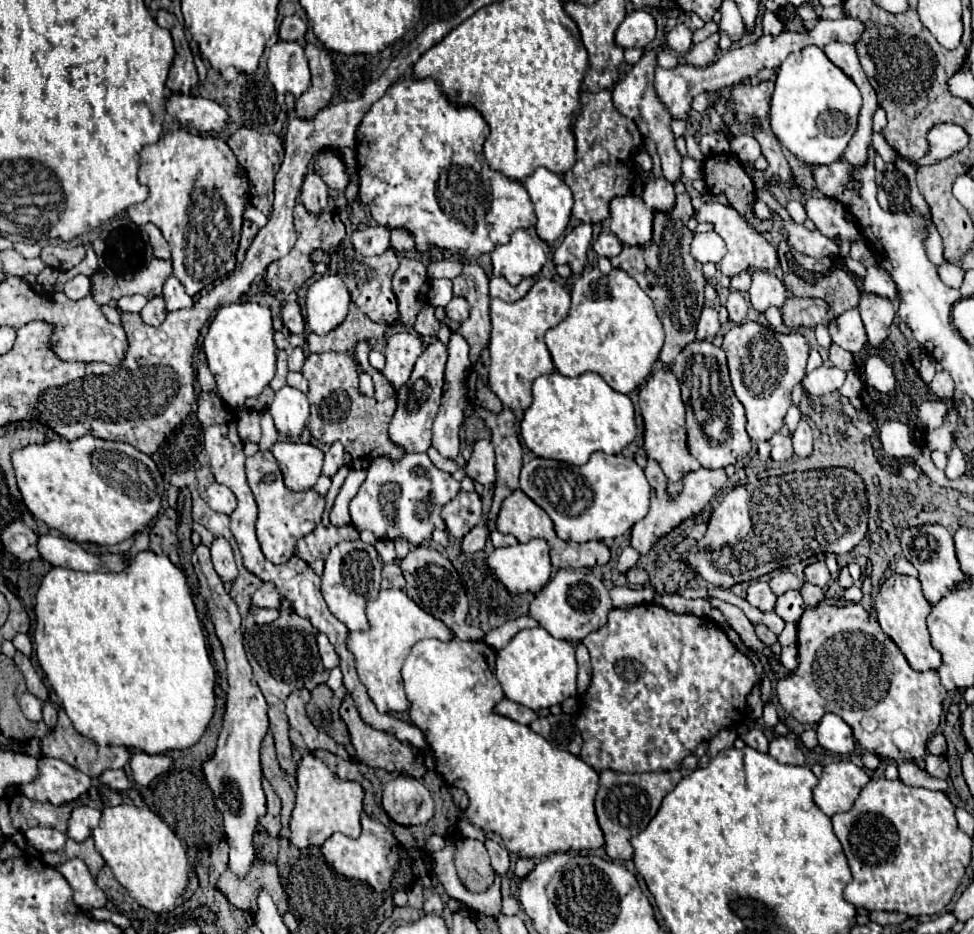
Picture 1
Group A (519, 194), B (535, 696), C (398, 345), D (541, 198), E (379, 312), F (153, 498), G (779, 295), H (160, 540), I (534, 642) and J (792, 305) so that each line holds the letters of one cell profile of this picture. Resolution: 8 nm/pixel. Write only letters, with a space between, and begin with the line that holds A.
A
B I
C
D
E
F
G
H
J

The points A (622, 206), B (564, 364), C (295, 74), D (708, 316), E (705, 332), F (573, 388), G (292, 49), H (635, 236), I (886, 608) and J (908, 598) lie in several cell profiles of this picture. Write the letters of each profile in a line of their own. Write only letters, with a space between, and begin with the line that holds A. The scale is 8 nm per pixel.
A H
B
C G
D E
F
I J

